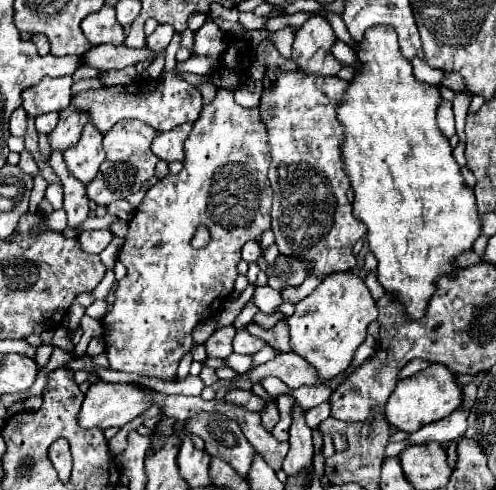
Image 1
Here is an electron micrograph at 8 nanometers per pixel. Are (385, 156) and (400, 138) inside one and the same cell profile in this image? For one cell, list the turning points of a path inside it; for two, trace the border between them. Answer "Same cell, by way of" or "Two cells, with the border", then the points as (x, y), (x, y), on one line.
Same cell, by way of (389, 146)

